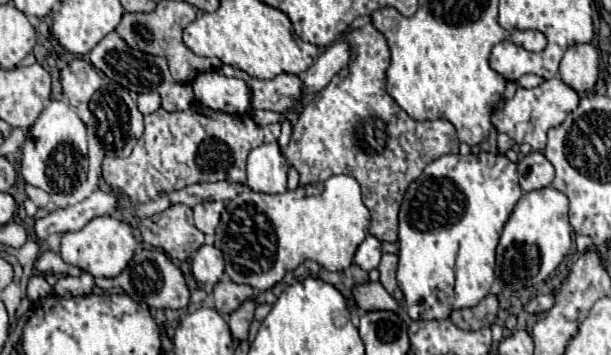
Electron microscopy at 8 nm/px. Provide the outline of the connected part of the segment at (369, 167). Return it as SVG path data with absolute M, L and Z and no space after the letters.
M369 23L359 29L349 31L345 35L345 41L351 47L351 61L349 61L347 77L337 87L323 89L321 93L313 95L313 99L305 105L305 109L299 115L299 121L293 125L293 133L291 133L289 147L285 149L285 157L301 175L299 185L325 181L331 175L341 175L341 173L357 179L357 183L363 189L363 203L371 211L369 233L373 237L377 237L379 241L395 243L397 241L397 213L399 213L401 201L403 201L403 195L405 195L409 183L413 183L421 175L421 171L435 159L449 155L449 153L459 153L459 141L455 135L455 127L449 121L445 121L445 119L413 121L387 95L385 69L389 67L391 53L389 53L389 45L387 45L383 33L379 33Z

